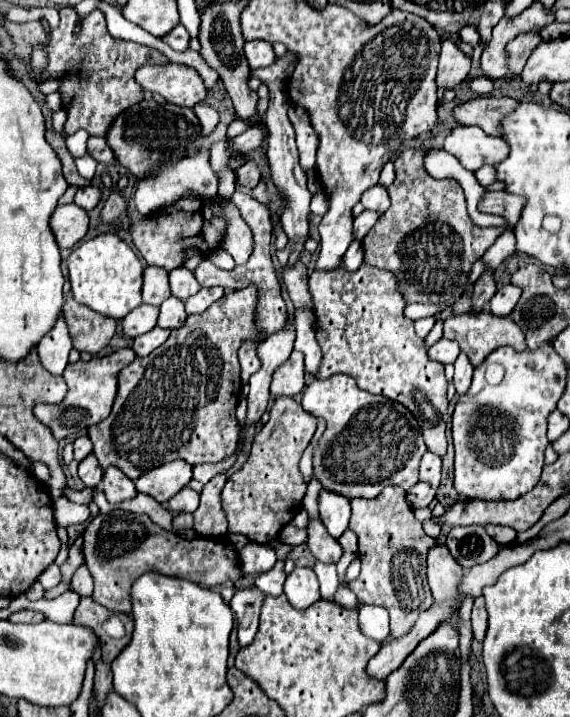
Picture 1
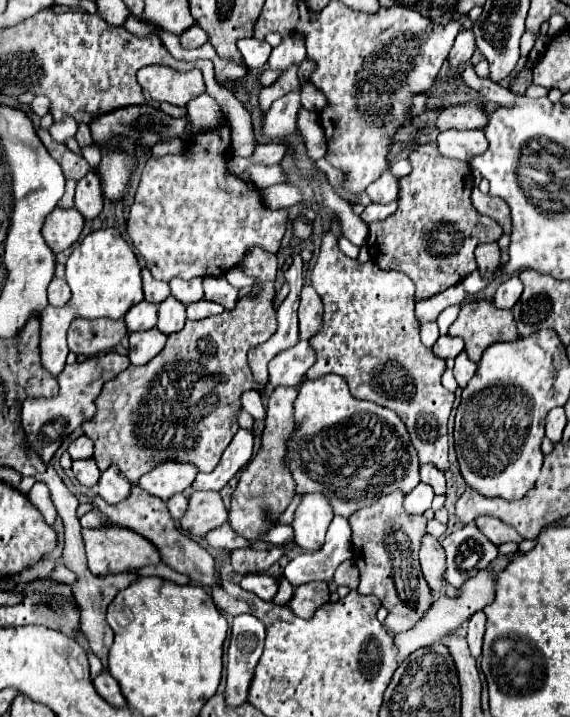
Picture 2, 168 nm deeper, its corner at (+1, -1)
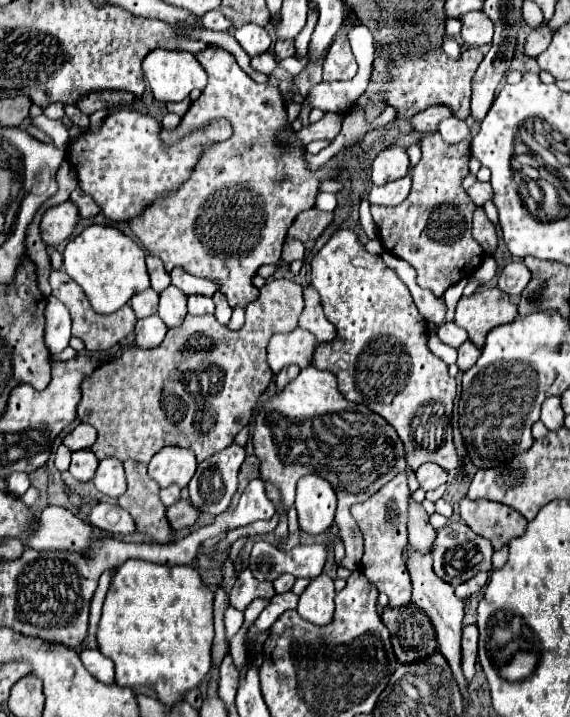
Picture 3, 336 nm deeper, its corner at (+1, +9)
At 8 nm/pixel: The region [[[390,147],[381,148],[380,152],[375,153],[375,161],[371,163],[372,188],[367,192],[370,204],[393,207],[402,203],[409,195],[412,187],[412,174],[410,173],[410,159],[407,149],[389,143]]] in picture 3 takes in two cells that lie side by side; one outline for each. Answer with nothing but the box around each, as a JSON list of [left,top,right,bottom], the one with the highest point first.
[[371,143,410,186],[367,172,412,207]]

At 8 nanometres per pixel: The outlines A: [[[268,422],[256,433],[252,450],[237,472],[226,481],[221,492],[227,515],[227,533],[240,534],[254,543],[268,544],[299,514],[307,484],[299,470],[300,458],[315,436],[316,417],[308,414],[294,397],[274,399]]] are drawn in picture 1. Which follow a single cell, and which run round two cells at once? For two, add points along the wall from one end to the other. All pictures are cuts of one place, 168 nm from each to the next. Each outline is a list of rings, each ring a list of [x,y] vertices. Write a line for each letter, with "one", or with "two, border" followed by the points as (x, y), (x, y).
A: one

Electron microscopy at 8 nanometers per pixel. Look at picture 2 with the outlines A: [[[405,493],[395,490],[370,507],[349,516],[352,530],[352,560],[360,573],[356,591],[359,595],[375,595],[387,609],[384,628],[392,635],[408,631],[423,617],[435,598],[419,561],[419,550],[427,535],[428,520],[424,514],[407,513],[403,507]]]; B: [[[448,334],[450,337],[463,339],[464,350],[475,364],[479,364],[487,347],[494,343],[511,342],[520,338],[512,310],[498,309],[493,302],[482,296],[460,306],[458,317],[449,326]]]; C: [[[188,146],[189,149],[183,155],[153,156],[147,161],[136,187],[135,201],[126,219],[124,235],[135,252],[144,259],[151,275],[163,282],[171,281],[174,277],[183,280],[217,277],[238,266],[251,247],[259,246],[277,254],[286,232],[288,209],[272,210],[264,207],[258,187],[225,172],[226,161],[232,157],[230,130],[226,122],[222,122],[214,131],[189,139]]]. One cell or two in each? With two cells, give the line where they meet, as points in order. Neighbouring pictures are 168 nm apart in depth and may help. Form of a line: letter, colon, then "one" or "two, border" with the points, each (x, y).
A: one
B: one
C: one

